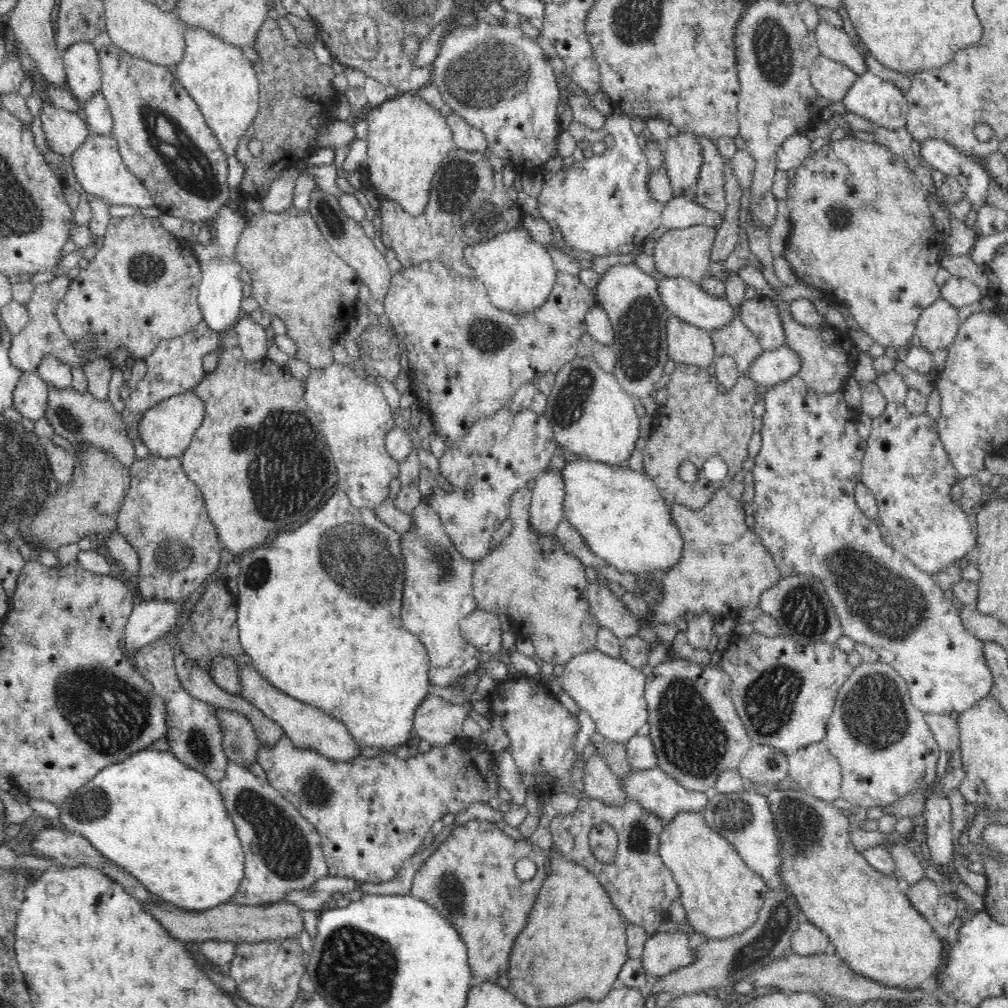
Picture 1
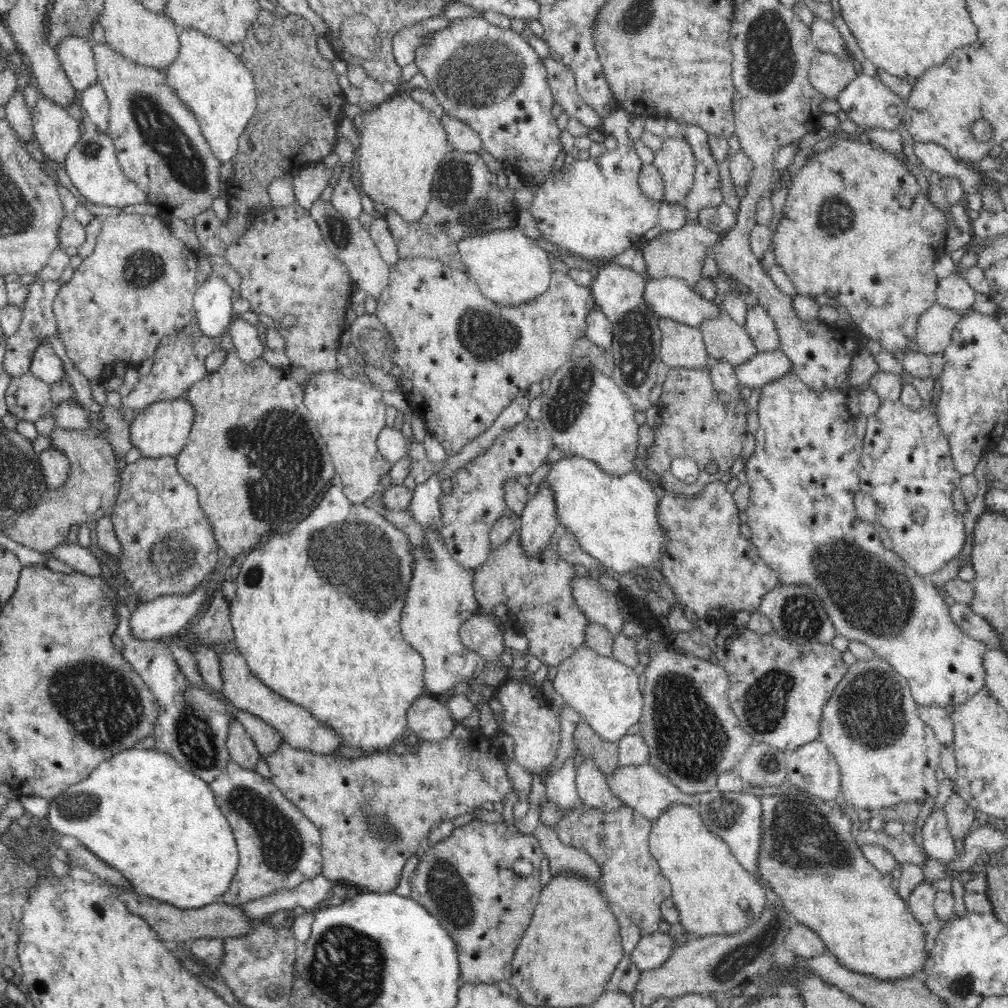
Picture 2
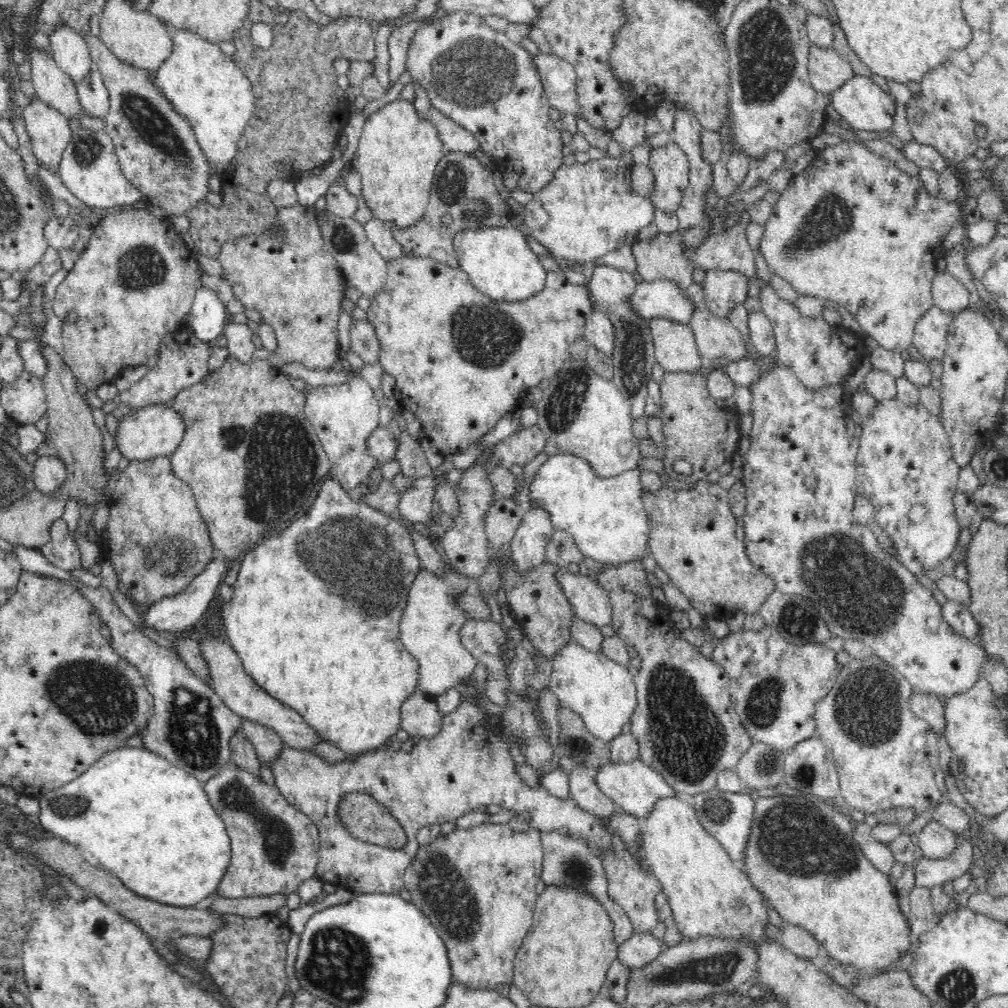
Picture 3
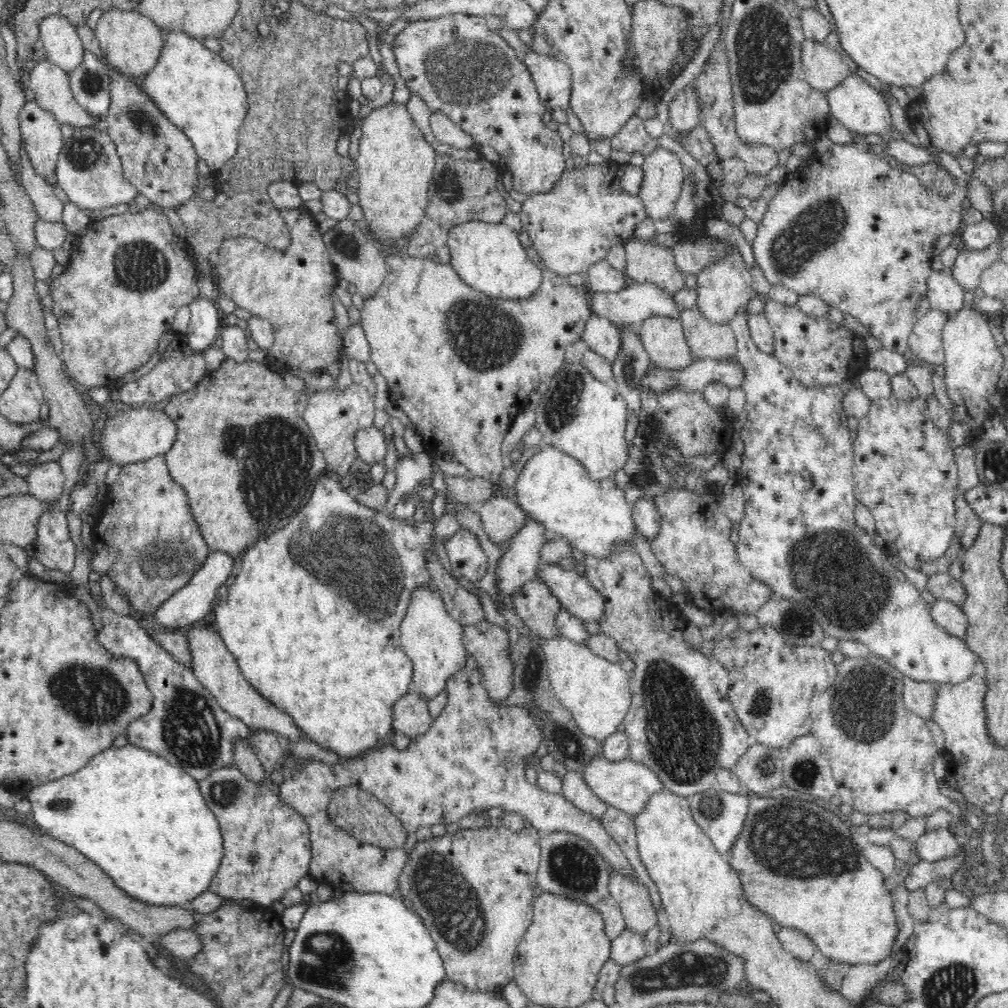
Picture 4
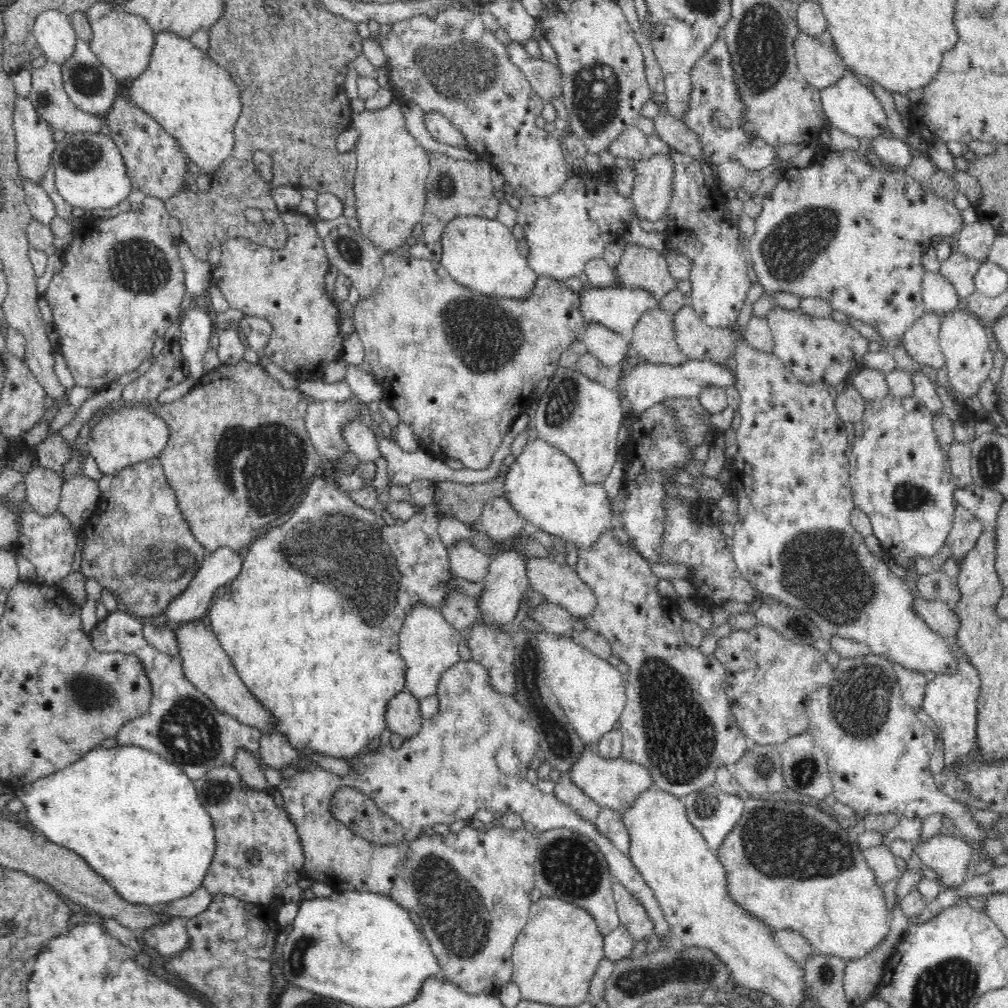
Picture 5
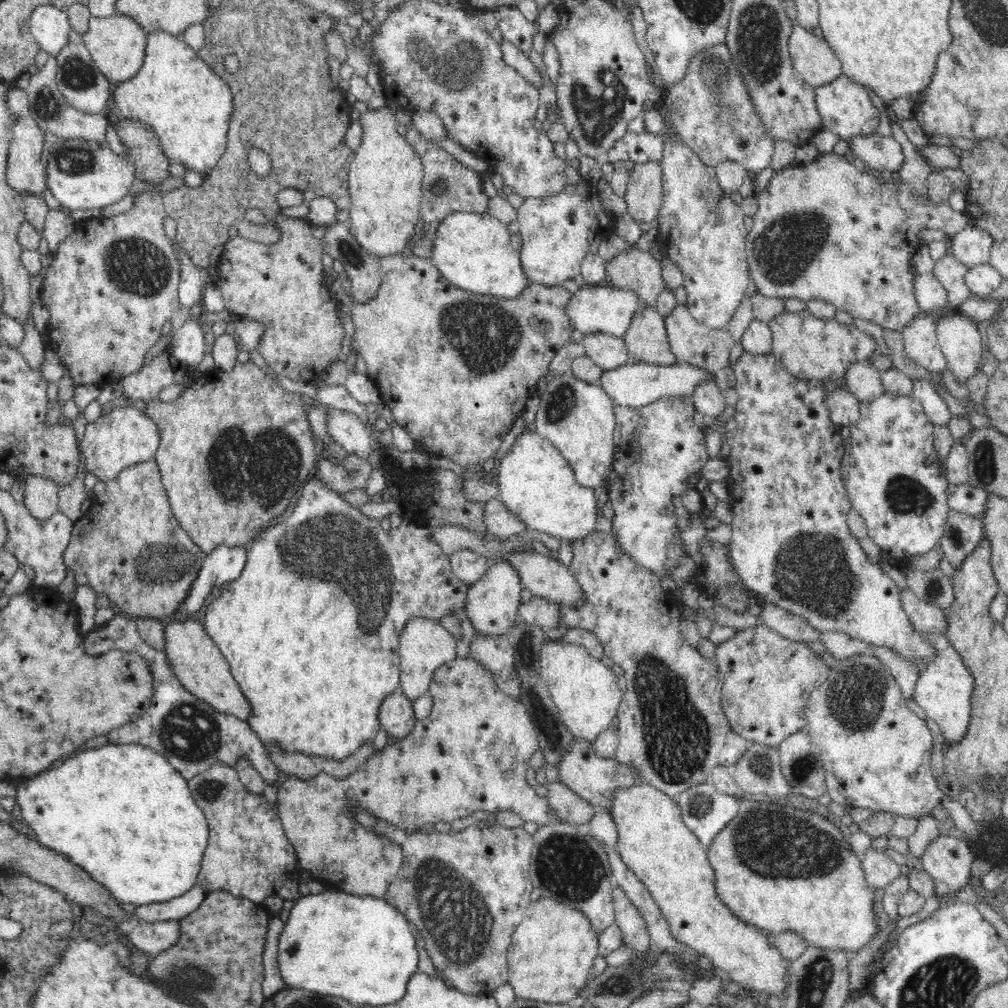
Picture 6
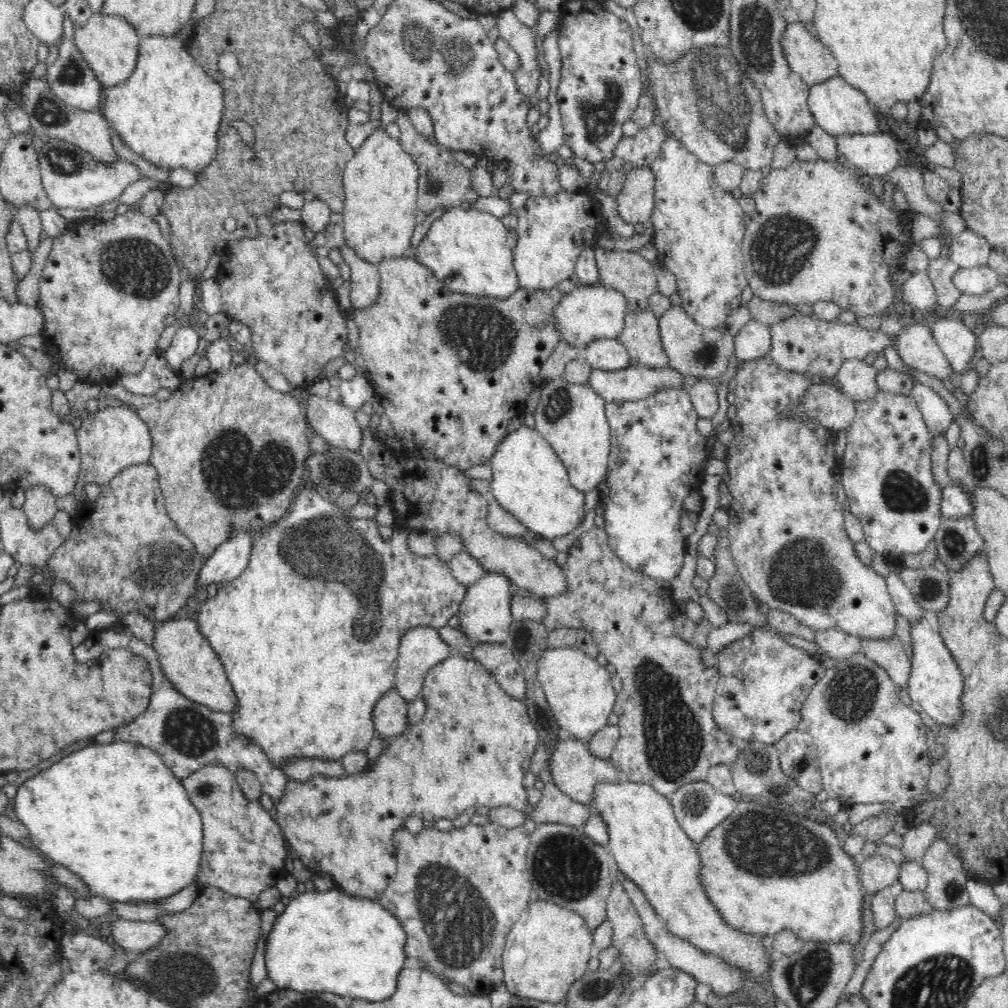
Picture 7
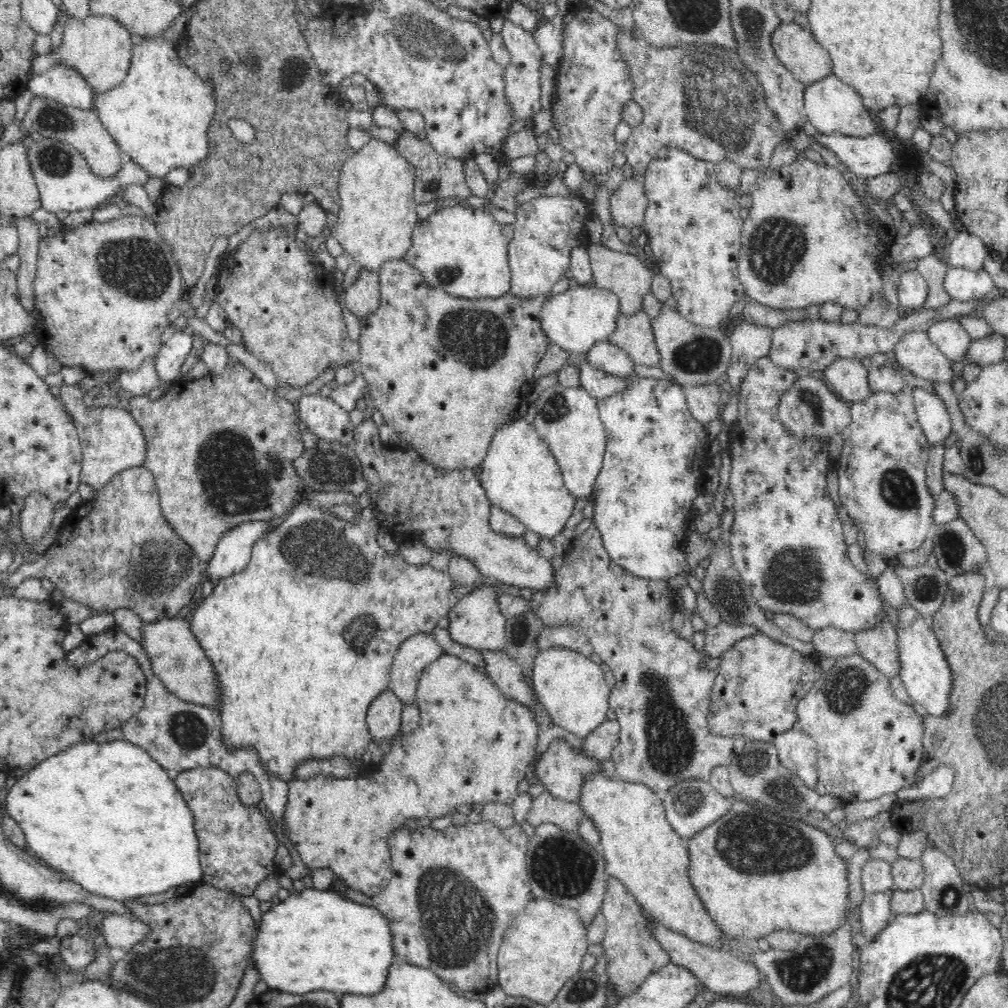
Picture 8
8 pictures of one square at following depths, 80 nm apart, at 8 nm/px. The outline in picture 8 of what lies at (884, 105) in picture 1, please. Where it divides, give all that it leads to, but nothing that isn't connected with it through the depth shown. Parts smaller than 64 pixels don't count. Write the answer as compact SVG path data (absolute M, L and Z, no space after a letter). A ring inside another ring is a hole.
M834 75L806 85L803 99L808 123L811 122L821 134L840 133L851 137L866 137L880 131L856 89L845 85Z

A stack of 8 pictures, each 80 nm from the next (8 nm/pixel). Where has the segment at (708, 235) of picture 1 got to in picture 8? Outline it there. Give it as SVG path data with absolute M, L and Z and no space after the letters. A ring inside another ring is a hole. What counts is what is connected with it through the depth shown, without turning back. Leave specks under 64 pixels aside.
M599 243L587 244L586 249L590 257L590 267L592 267L592 284L616 293L620 303L619 314L631 315L640 311L642 298L650 293L652 288L652 278L655 274L652 263L632 253L614 252Z

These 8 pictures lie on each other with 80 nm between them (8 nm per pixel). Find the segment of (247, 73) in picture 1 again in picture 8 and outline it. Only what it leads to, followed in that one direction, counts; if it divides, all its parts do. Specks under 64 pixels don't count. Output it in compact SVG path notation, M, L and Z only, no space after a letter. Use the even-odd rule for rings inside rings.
M149 38L134 45L126 79L108 91L96 92L92 102L93 110L96 110L102 125L124 152L125 158L140 165L148 176L156 178L164 178L177 166L192 169L208 158L208 128L216 110L213 84L202 79L180 59L174 43L162 38Z

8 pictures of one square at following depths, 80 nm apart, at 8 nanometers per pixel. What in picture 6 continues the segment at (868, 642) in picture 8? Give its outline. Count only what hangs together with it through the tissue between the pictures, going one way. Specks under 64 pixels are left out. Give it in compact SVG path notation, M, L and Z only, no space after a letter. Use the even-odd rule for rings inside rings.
M870 645L868 652L880 659L897 682L905 699L914 699L920 669L913 662L885 646Z

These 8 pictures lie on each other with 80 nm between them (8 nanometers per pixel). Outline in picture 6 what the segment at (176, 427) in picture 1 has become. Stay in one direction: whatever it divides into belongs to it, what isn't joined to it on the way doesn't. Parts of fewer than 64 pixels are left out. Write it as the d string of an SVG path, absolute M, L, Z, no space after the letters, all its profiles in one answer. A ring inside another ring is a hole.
M118 408L101 416L95 423L87 424L80 452L86 457L85 476L92 473L104 483L115 478L128 466L152 459L159 448L159 428L144 412L136 408Z

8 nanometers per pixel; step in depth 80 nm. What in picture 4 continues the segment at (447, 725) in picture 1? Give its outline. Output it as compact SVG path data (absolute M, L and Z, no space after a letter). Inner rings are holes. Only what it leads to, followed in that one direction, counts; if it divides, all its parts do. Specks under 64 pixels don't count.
M409 691L392 708L392 728L394 732L411 738L428 732L434 717L428 711L427 700L422 695Z

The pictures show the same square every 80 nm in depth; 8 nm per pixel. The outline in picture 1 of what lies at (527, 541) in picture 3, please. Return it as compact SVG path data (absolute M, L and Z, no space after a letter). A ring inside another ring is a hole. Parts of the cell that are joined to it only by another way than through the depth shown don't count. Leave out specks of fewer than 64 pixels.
M552 468L538 474L536 486L531 490L530 527L537 534L553 535L559 522L564 520L563 472Z

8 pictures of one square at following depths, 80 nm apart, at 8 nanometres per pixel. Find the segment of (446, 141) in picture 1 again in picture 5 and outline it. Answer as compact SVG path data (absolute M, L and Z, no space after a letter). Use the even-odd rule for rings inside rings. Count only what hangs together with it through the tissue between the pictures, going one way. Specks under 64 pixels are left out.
M392 101L385 107L374 109L371 111L365 110L358 113L351 113L351 126L359 130L359 137L357 138L357 143L355 144L355 156L357 157L357 165L356 170L354 170L354 202L357 211L356 218L359 220L359 229L358 232L362 233L362 237L366 239L366 241L370 241L374 247L377 248L379 252L383 254L384 250L392 250L398 247L405 247L408 242L411 240L412 228L415 224L420 222L420 218L422 218L425 208L425 200L426 200L426 189L425 184L428 178L428 172L430 168L430 157L428 157L428 153L426 149L424 149L414 136L408 132L406 129L406 122L404 121L404 116L402 115L402 110L400 109L401 103L398 101Z

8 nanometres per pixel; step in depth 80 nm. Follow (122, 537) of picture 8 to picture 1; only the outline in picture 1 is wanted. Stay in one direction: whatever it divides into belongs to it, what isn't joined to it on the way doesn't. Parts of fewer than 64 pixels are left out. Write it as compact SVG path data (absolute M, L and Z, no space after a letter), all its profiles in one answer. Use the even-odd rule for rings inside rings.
M148 454L143 459L136 459L128 470L131 481L116 516L116 523L118 534L136 549L139 556L139 573L130 577L137 580L140 596L148 601L183 600L216 570L220 562L222 548L216 527L208 517L204 495L198 485L186 477L180 458Z

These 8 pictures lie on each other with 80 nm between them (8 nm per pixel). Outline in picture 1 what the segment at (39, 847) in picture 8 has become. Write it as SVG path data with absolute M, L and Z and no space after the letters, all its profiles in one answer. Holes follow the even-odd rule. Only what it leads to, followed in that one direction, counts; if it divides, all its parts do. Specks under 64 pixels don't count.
M140 750L140 752L132 754L132 758L122 760L120 764L104 766L88 784L82 786L82 788L66 798L64 802L60 802L58 809L60 809L60 816L58 816L57 820L53 821L55 825L59 825L60 828L70 833L82 834L82 836L88 838L100 853L104 852L104 854L106 854L108 858L112 858L114 862L126 866L128 872L130 872L134 878L138 878L152 894L160 896L162 902L172 903L175 904L176 907L189 911L209 910L219 906L219 904L232 902L233 897L238 893L239 887L243 882L244 851L242 850L242 846L240 846L240 837L238 837L238 833L236 833L234 821L232 821L230 815L228 815L228 812L226 812L224 808L224 797L220 796L220 790L218 790L217 785L206 777L206 775L184 765L178 757L172 754L172 751L158 752L158 750Z

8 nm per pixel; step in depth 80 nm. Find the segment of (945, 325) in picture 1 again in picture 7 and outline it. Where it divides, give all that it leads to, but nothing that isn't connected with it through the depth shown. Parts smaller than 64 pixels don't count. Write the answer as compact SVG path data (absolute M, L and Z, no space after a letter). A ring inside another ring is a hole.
M914 322L900 332L896 349L906 366L948 383L953 372L946 355L932 336L930 325Z

